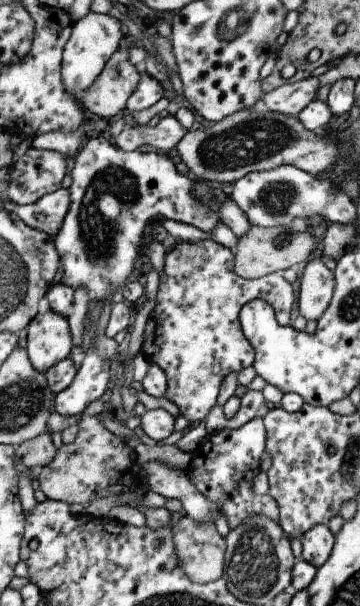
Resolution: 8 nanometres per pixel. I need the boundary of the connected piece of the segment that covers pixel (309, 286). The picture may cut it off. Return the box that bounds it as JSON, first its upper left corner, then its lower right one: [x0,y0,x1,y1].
[297,256,334,320]

